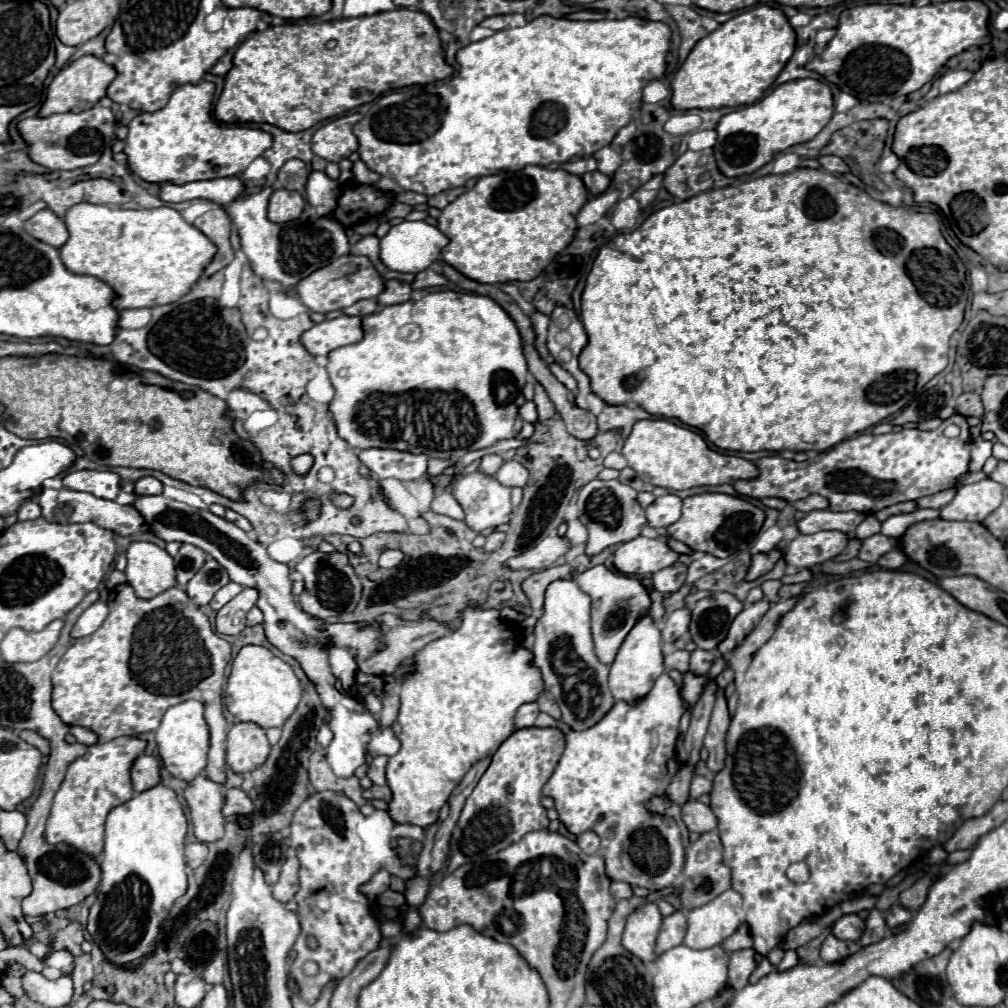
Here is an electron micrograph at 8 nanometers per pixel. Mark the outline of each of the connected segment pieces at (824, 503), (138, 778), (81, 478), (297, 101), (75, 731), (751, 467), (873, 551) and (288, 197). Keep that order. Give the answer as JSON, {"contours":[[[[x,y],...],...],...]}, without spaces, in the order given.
{"contours":[[[[810,495],[806,499],[800,499],[798,503],[792,503],[798,511],[814,511],[814,509],[828,509],[828,499],[822,499],[822,495]]],[[[140,755],[132,767],[134,791],[142,793],[160,783],[160,763],[152,755]]],[[[72,471],[64,477],[64,487],[72,491],[88,491],[102,499],[116,499],[120,483],[122,479],[114,471]]],[[[394,9],[376,15],[334,19],[324,23],[284,23],[266,31],[256,31],[240,43],[234,53],[234,67],[228,71],[224,91],[214,107],[214,115],[222,123],[270,123],[284,131],[304,131],[320,121],[344,115],[346,111],[370,103],[390,89],[408,85],[426,85],[452,75],[452,67],[444,61],[444,49],[438,29],[422,11]]],[[[70,727],[70,733],[76,737],[78,743],[84,743],[84,745],[94,745],[98,741],[98,735],[86,727]]],[[[670,419],[636,421],[620,453],[626,457],[628,465],[642,477],[642,481],[674,491],[698,485],[734,483],[738,479],[752,479],[758,475],[758,469],[752,461],[710,449],[700,433],[676,425]]],[[[872,535],[868,539],[862,541],[862,547],[860,547],[860,553],[858,557],[862,561],[868,561],[868,563],[876,563],[884,553],[892,551],[894,549],[894,539],[890,537],[884,537],[884,535]]],[[[274,189],[268,205],[268,219],[274,223],[286,223],[300,217],[304,209],[304,197],[298,191]]]]}

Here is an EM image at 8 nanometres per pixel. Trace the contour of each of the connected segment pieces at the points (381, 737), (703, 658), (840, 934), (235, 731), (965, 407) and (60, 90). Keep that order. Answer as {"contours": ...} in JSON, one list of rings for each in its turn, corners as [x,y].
{"contours":[[[[390,727],[386,729],[380,729],[368,743],[368,751],[372,755],[386,755],[386,757],[392,757],[394,753],[398,753],[400,749],[400,743],[396,739],[396,735],[392,733]]],[[[696,649],[696,651],[692,651],[692,655],[690,655],[690,671],[692,671],[694,675],[704,675],[704,673],[710,669],[710,665],[714,663],[714,659],[716,659],[716,653],[714,653],[714,651]]],[[[844,915],[832,927],[834,937],[842,941],[858,941],[862,931],[864,931],[864,921],[858,915]]],[[[234,723],[226,737],[226,763],[234,773],[248,773],[260,767],[270,753],[264,729],[254,723]]],[[[962,393],[956,399],[956,411],[962,415],[974,415],[974,417],[982,417],[982,401],[978,393]]],[[[84,55],[76,61],[72,61],[52,79],[52,83],[48,87],[46,101],[40,109],[40,117],[48,117],[48,115],[54,115],[54,113],[68,113],[68,111],[80,113],[80,111],[86,111],[86,109],[94,107],[106,95],[106,89],[112,83],[114,77],[116,77],[114,67],[104,63],[100,57]]]]}

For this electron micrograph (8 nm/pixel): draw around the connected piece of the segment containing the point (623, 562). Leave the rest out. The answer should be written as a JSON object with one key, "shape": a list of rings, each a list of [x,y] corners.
{"shape":[[[636,537],[620,545],[614,553],[614,567],[624,575],[650,575],[678,561],[678,553],[664,539]]]}

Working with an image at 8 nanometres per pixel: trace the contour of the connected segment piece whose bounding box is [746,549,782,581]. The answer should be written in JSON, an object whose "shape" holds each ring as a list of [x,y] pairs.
{"shape":[[[774,549],[774,551],[770,551],[770,553],[758,553],[758,555],[752,555],[752,565],[748,567],[748,573],[746,573],[746,581],[754,581],[754,579],[758,579],[760,575],[764,575],[764,573],[768,573],[774,565],[776,565],[776,561],[780,559],[780,551],[778,549]]]}

